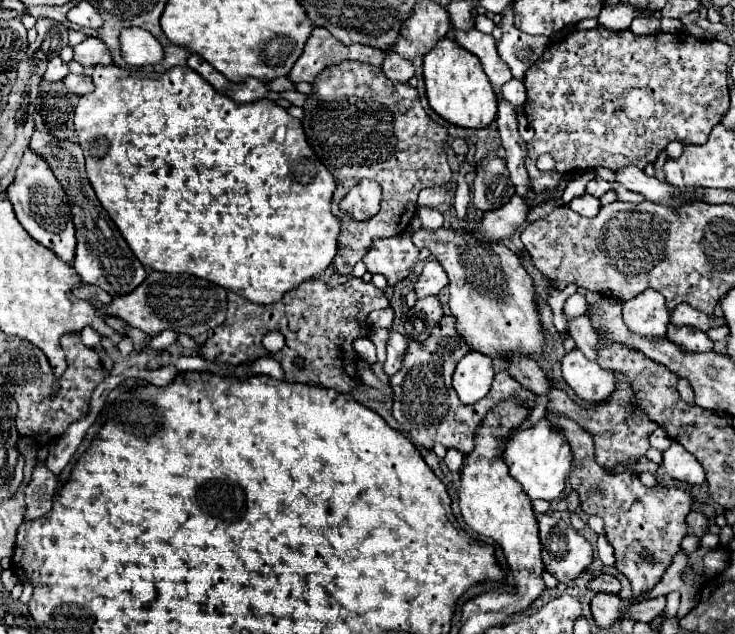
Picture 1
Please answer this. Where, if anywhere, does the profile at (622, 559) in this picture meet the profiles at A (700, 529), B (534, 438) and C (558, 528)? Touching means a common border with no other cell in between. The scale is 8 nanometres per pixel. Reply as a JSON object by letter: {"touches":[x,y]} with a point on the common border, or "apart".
{"A":{"touches":[685,522]},"B":{"touches":[571,453]},"C":"apart"}

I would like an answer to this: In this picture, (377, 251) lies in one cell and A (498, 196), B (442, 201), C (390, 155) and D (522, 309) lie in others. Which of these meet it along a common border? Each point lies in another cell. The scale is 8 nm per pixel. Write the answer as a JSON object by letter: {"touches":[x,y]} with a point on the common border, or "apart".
{"A":"apart","B":"apart","C":{"touches":[382,237]},"D":{"touches":[412,241]}}

